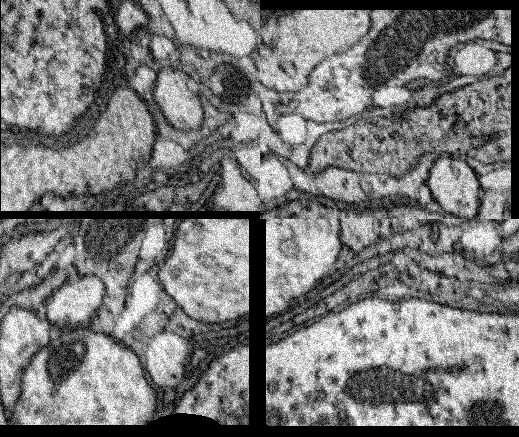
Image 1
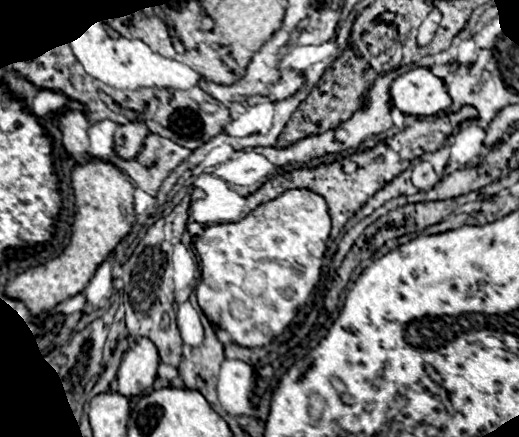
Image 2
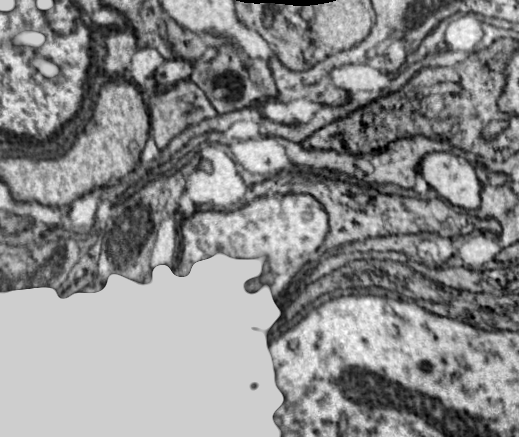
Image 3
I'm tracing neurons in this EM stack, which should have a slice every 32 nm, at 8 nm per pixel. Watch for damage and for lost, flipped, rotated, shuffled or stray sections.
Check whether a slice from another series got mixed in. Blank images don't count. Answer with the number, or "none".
none

